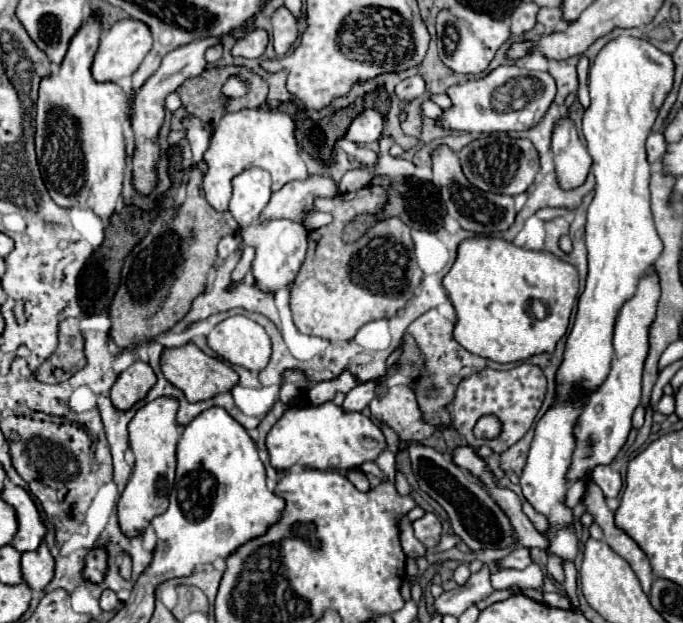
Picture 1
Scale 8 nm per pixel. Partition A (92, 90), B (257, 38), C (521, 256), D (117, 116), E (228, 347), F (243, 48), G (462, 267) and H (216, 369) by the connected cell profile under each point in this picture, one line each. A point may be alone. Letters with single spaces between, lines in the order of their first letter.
A D
B F
C G
E
H

